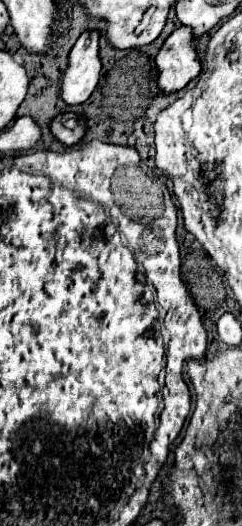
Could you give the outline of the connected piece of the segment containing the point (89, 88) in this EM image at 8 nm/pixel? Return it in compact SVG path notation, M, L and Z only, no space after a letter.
M84 31L70 51L70 65L60 83L60 97L64 103L84 103L96 89L100 73L100 31Z

